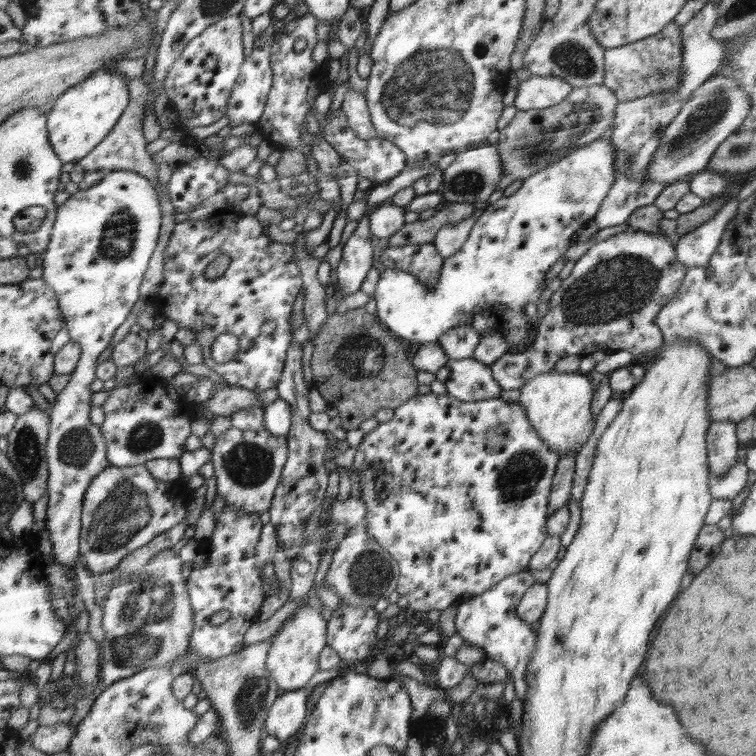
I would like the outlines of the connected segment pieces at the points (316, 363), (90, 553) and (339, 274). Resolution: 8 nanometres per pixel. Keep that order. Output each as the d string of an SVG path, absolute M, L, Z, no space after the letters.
M364 307L346 311L342 314L342 316L339 316L336 311L332 314L332 316L328 316L322 328L320 328L320 333L316 336L316 338L314 338L313 344L314 350L310 361L310 368L312 368L314 384L311 384L310 387L318 390L330 407L336 407L339 410L339 416L342 421L341 427L347 432L353 428L356 429L359 426L364 426L364 422L368 422L368 418L372 418L374 413L378 412L380 409L396 409L400 405L403 405L404 402L410 401L411 398L414 398L416 395L420 395L420 370L416 370L416 368L414 368L412 350L409 349L408 341L397 337L395 333L392 333L392 330L388 329L388 326L384 325L384 322L380 321L380 318L377 318L377 314L368 314L368 310L365 310Z
M112 466L91 482L82 510L80 555L94 576L118 566L132 550L155 540L159 534L186 521L186 507L193 490L180 478L164 482L150 473L147 466Z
M365 212L365 215L357 222L358 226L352 232L352 235L342 248L342 257L338 264L338 268L333 275L333 282L335 288L338 289L342 294L343 298L354 294L361 287L362 281L365 279L365 276L368 274L368 271L372 267L372 257L374 254L374 246L372 245L371 230L370 230L370 221L369 213Z

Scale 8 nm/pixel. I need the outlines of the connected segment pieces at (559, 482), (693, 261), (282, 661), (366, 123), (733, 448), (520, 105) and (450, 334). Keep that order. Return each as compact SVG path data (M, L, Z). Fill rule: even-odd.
M564 454L557 462L547 506L549 515L564 505L571 496L575 473L575 457L576 454Z
M738 194L731 199L708 222L681 236L675 245L676 258L685 266L705 266L716 250L727 222L737 214Z
M304 606L275 634L265 658L265 667L277 686L285 691L295 691L302 688L318 670L320 653L326 649L327 622L319 609Z
M348 87L344 94L341 109L347 116L347 122L356 135L363 140L377 140L374 125L371 123L365 94Z
M731 420L711 422L707 434L707 457L710 459L710 474L715 477L724 474L737 461L740 450L735 426Z
M532 75L519 83L512 106L518 111L551 109L566 100L574 91L568 81L560 77Z
M468 326L450 329L439 338L439 345L449 359L472 357L479 344L478 332Z

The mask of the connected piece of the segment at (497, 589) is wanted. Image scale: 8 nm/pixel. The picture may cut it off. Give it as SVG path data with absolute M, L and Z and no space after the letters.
M528 570L511 574L486 593L460 603L455 619L456 633L462 636L466 643L482 648L486 651L487 658L504 665L513 679L515 696L522 702L527 689L527 668L530 666L531 652L538 642L538 634L532 630L530 623L524 622L516 612L522 595L536 583L536 578Z

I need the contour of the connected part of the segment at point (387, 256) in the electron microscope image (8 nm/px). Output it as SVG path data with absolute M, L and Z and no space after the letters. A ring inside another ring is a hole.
M433 243L383 249L380 268L399 268L408 274L415 274L425 286L436 286L439 282L443 258L438 254Z

